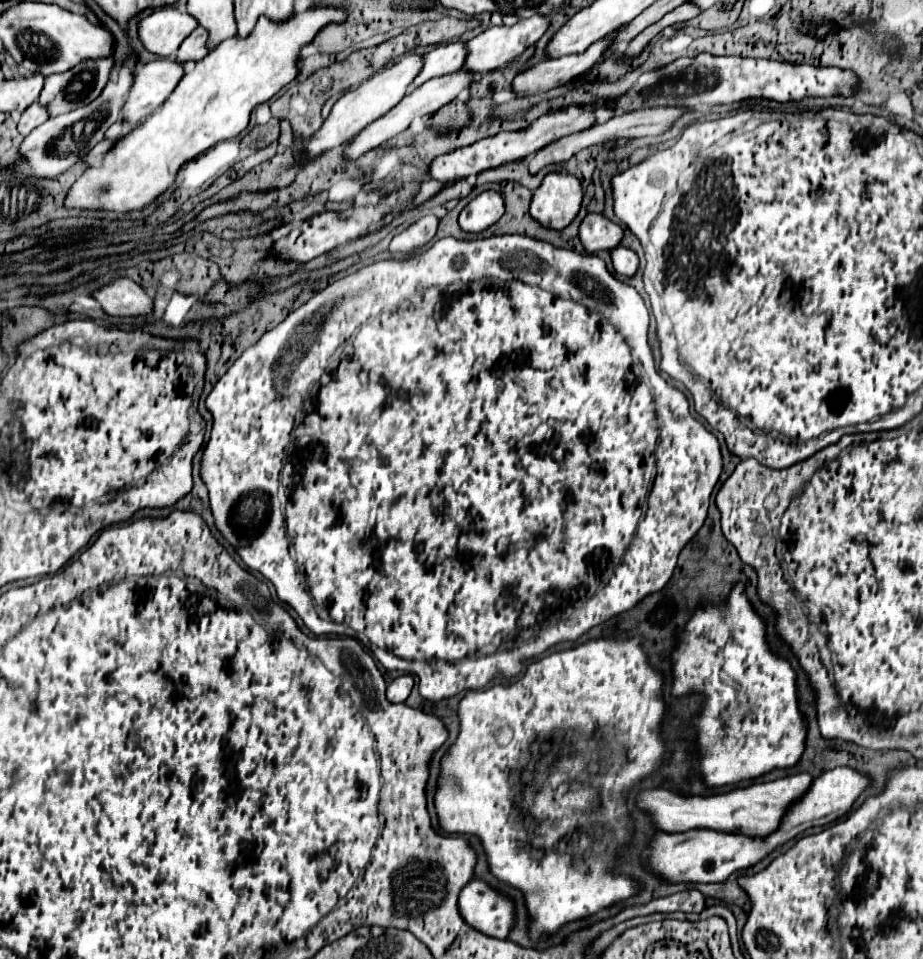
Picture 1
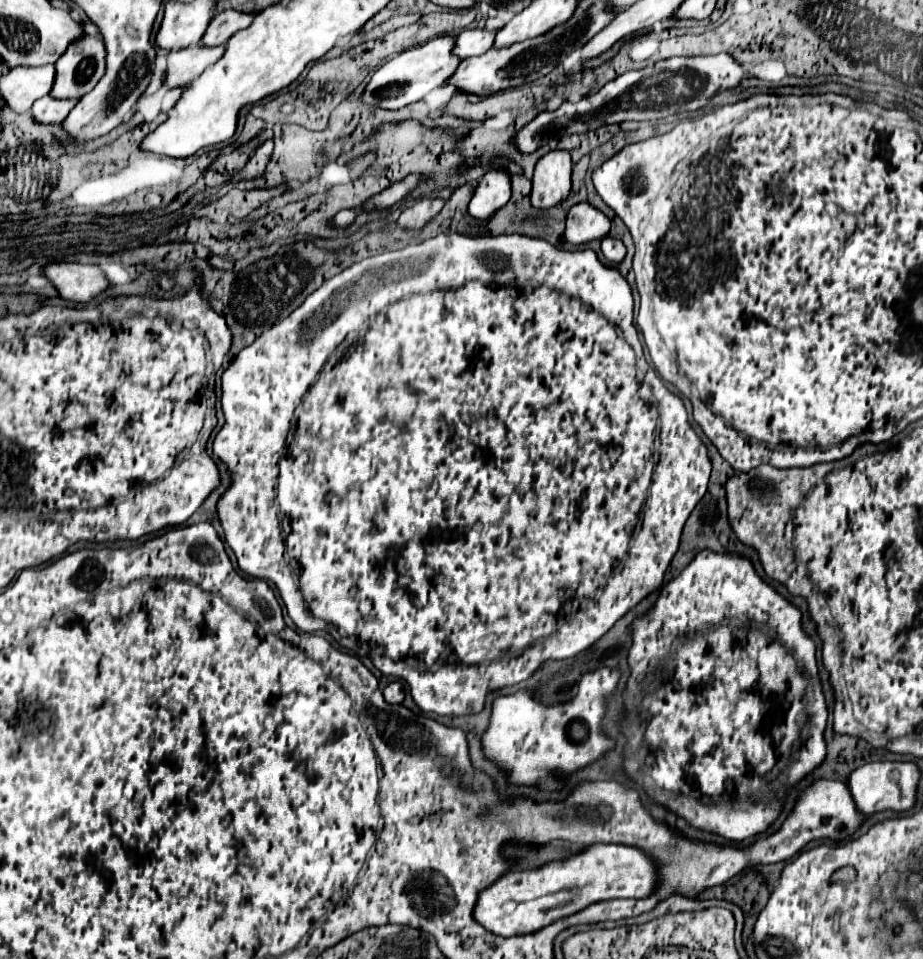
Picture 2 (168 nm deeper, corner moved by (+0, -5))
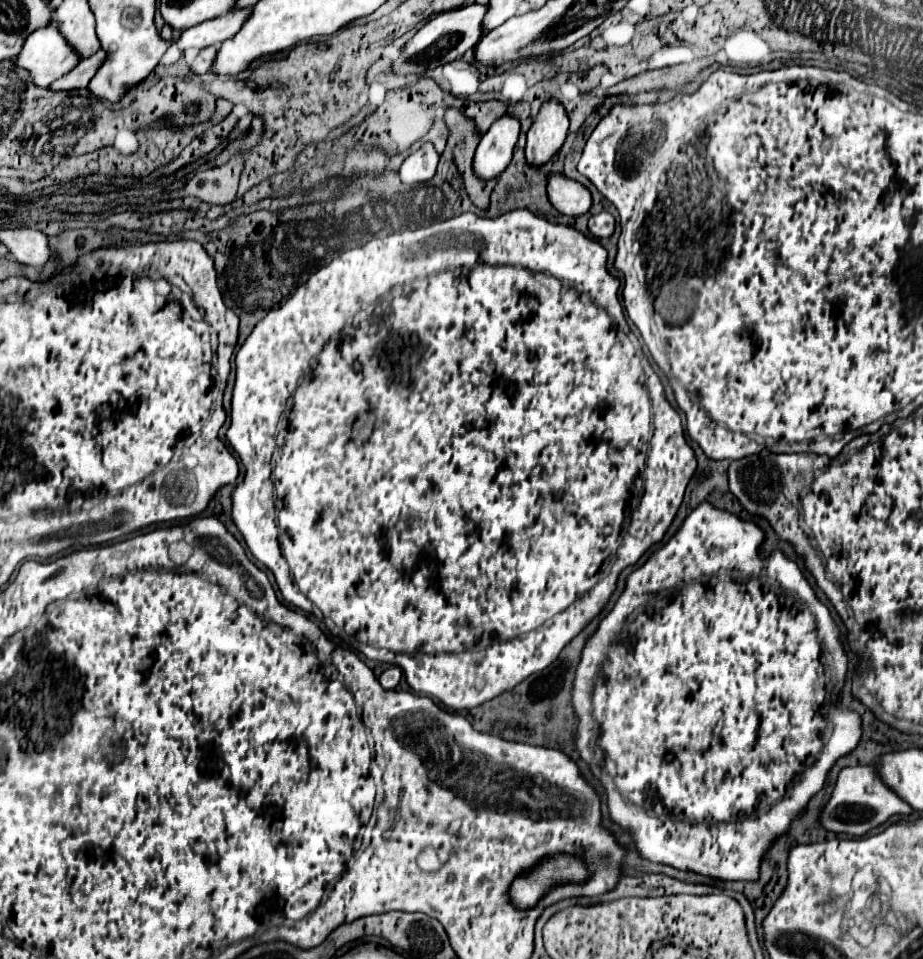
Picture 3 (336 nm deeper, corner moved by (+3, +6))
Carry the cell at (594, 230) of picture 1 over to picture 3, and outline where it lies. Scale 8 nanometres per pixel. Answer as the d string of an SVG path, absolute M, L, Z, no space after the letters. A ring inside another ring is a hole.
M550 174L548 176L548 200L552 206L568 216L578 216L588 212L592 198L590 192L576 180L560 174Z

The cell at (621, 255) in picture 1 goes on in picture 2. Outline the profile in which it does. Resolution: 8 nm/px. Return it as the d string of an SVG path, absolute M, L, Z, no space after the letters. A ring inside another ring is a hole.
M605 237L605 239L601 241L601 251L603 251L605 259L607 259L609 263L613 263L613 265L621 263L621 261L625 259L625 255L627 255L625 245L623 245L619 239L613 239L613 237Z

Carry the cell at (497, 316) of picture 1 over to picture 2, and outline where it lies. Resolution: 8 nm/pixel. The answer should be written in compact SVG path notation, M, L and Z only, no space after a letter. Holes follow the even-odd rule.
M437 235L433 239L419 243L419 245L409 245L401 251L391 251L391 253L381 253L381 255L369 257L369 259L355 263L349 269L345 269L343 273L325 281L287 319L283 319L275 327L263 331L263 335L259 335L259 339L255 339L249 347L245 347L239 353L239 357L235 357L235 361L225 369L225 373L221 377L221 391L223 391L221 407L223 407L223 415L225 415L225 425L221 427L221 431L217 433L217 437L213 441L213 453L227 465L227 469L231 473L231 485L217 501L217 515L223 525L225 539L227 539L229 547L233 549L241 571L245 571L251 577L271 581L277 587L277 591L287 607L289 617L293 619L293 623L301 631L305 631L305 633L317 633L317 631L331 633L335 627L337 633L345 639L351 639L359 647L359 651L363 651L383 675L405 679L411 687L411 695L413 695L415 703L425 713L435 713L435 715L479 713L485 705L485 695L489 691L511 687L511 685L517 685L517 683L529 679L533 675L533 671L543 661L569 659L569 657L575 657L579 651L591 647L599 637L603 637L617 623L617 619L621 619L627 611L631 611L637 603L641 603L649 593L653 593L655 589L659 589L663 585L663 575L665 575L673 555L677 553L683 525L689 519L689 515L693 513L693 509L697 507L697 503L707 493L707 485L709 485L709 477L711 477L711 459L707 453L707 445L695 433L695 429L687 417L687 411L683 407L683 401L661 383L655 369L649 367L649 363L645 361L643 347L639 341L639 331L633 321L635 321L635 315L633 315L631 287L615 267L603 265L591 249L561 251L543 239L531 239L525 235L497 235L497 237L489 237L489 235L485 235L485 237ZM655 399L657 399L659 413L655 411ZM297 409L299 409L297 421L291 427L293 411L297 411ZM655 417L657 417L657 433L659 435L655 435ZM287 431L289 431L289 437L287 437ZM285 439L287 439L287 443L285 443ZM279 451L281 451L281 475L279 475L279 465L277 465ZM275 475L279 475L277 491L275 491ZM275 503L279 503L279 507L275 507ZM277 511L291 525L291 531L285 538L282 535ZM284 553L287 553L289 563L293 565L293 571L299 573L299 583L297 583L291 567L285 563ZM625 553L627 553L627 559L623 559ZM621 561L623 561L623 567L619 567ZM617 567L619 567L619 571L615 571ZM613 571L615 571L615 575L613 575ZM609 577L611 577L611 583L607 583ZM307 607L311 609L313 615ZM315 617L319 617L319 619L315 619ZM321 619L327 623L323 623ZM499 661L505 661L505 663L499 663Z

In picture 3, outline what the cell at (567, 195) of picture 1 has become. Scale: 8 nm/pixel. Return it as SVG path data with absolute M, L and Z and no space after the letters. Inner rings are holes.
M556 98L542 102L540 112L528 130L526 160L534 166L546 164L560 150L566 134L568 114L564 106Z

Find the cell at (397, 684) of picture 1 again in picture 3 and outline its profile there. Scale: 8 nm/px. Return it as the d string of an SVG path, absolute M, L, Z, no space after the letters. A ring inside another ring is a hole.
M390 666L390 668L386 668L382 672L382 676L378 680L380 680L380 686L384 690L394 690L398 686L398 682L400 682L400 676L402 676L402 670L398 666Z

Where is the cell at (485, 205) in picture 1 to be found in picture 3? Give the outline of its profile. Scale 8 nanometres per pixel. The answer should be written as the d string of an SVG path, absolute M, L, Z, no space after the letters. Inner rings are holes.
M500 116L500 120L496 120L492 128L482 134L474 158L474 172L482 180L496 178L504 172L512 160L512 150L518 142L518 134L520 122L516 116Z

